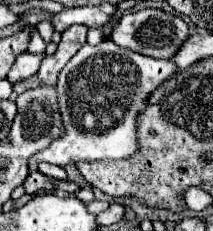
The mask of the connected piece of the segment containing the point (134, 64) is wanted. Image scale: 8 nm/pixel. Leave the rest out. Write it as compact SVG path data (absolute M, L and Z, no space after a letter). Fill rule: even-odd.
M106 39L100 45L82 45L82 49L64 65L58 75L58 101L64 121L64 137L30 159L30 169L36 163L48 161L68 165L76 161L126 159L138 147L136 115L144 107L146 97L168 77L176 73L176 65L166 59L152 59L132 49L122 49Z

